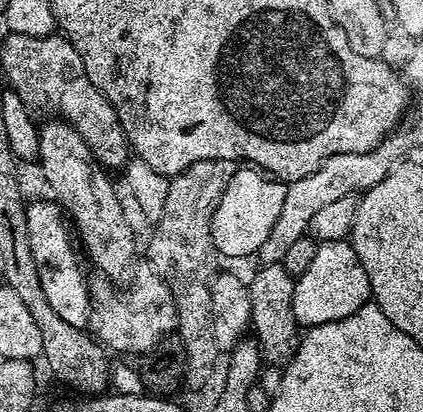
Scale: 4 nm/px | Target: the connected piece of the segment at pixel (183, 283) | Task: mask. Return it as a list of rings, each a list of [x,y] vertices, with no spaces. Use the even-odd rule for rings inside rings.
[[[204,159],[192,163],[183,173],[169,178],[168,195],[164,199],[164,215],[160,215],[160,219],[153,226],[154,234],[150,237],[148,264],[160,275],[160,279],[164,279],[168,291],[172,291],[172,299],[178,312],[176,336],[181,339],[186,352],[184,381],[194,391],[197,390],[199,382],[203,381],[203,378],[216,372],[217,365],[214,364],[217,363],[218,356],[220,356],[220,350],[212,335],[212,319],[210,318],[210,283],[219,268],[220,257],[214,248],[210,224],[212,215],[232,179],[235,168],[235,162],[228,159]]]

